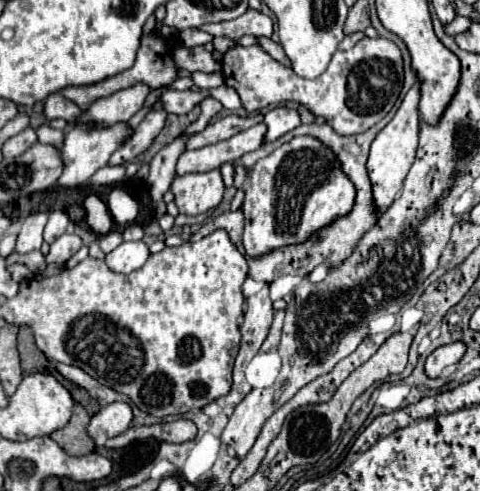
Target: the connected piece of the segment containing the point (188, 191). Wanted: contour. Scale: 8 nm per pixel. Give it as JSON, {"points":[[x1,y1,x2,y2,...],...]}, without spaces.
{"points":[[218,170,202,174,184,174,172,180,174,202,182,214,204,214,216,208,224,196,224,184]]}

